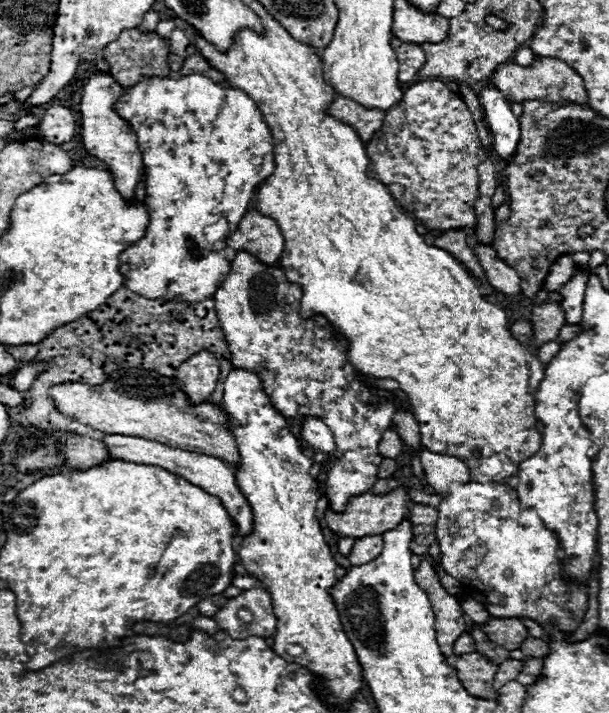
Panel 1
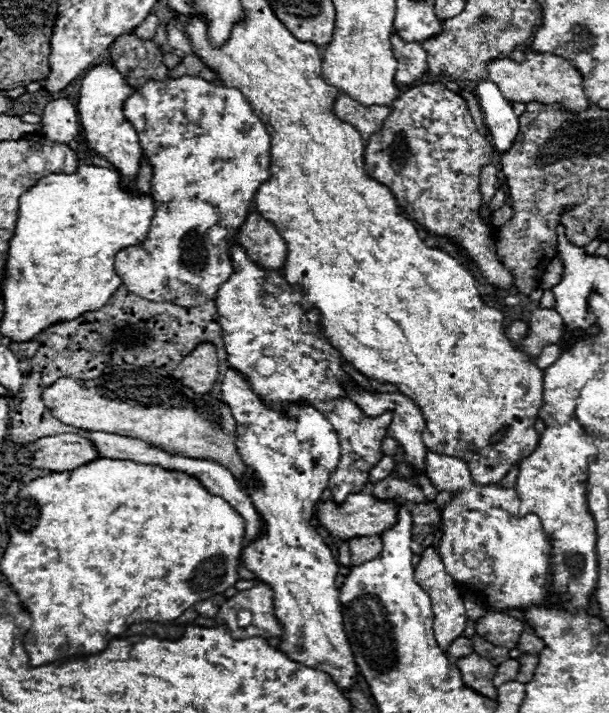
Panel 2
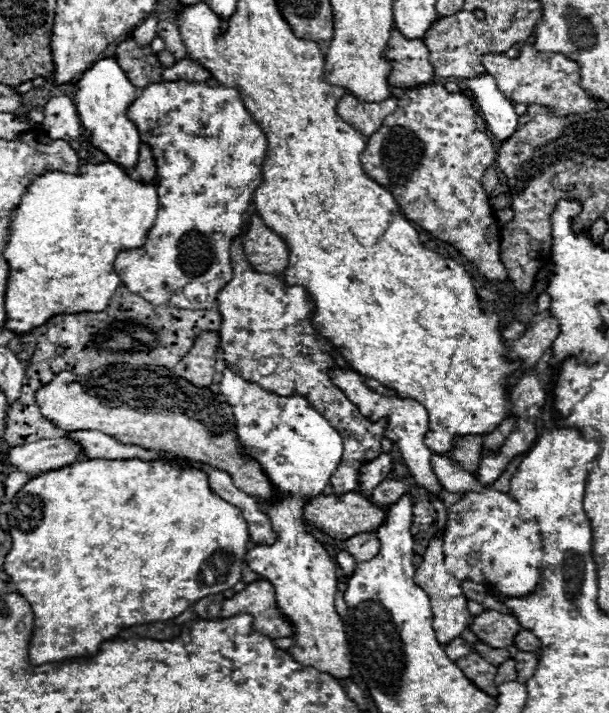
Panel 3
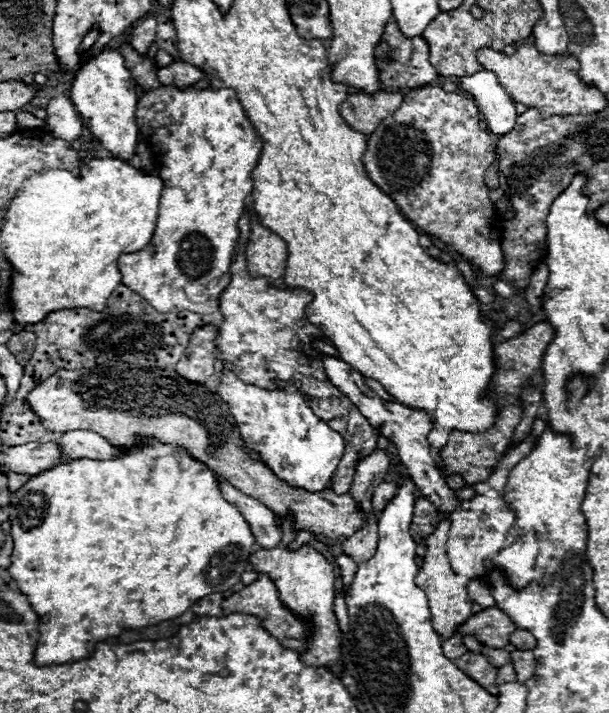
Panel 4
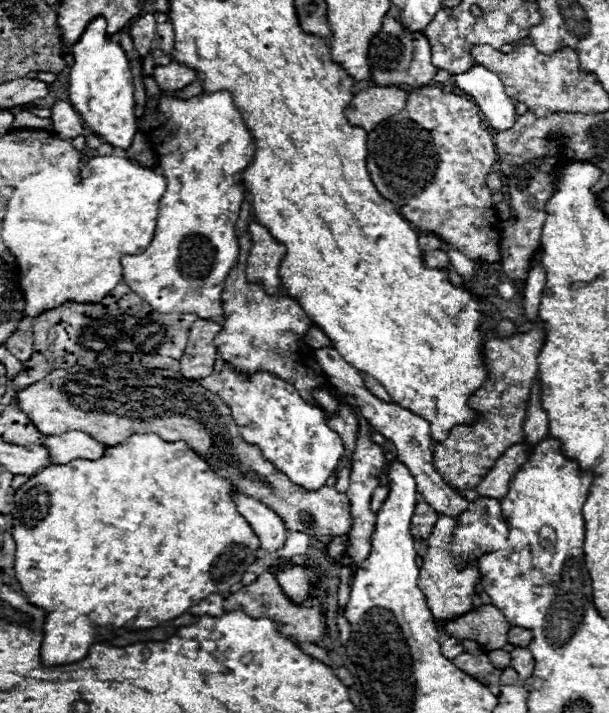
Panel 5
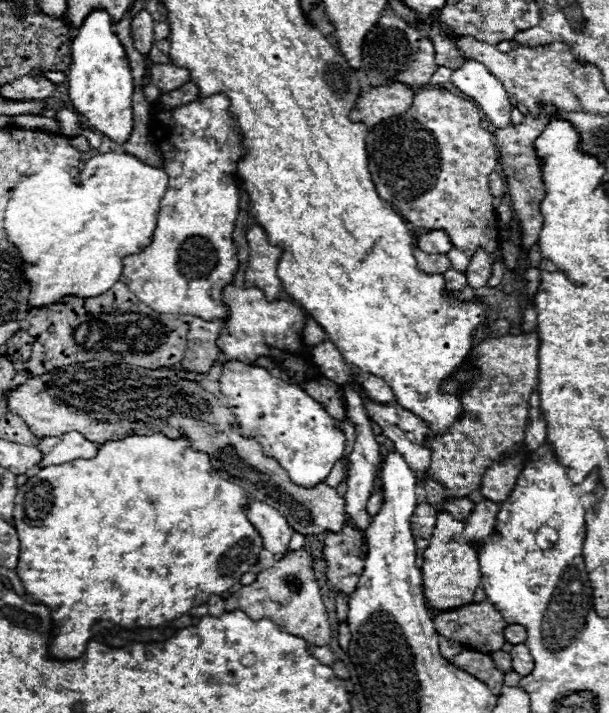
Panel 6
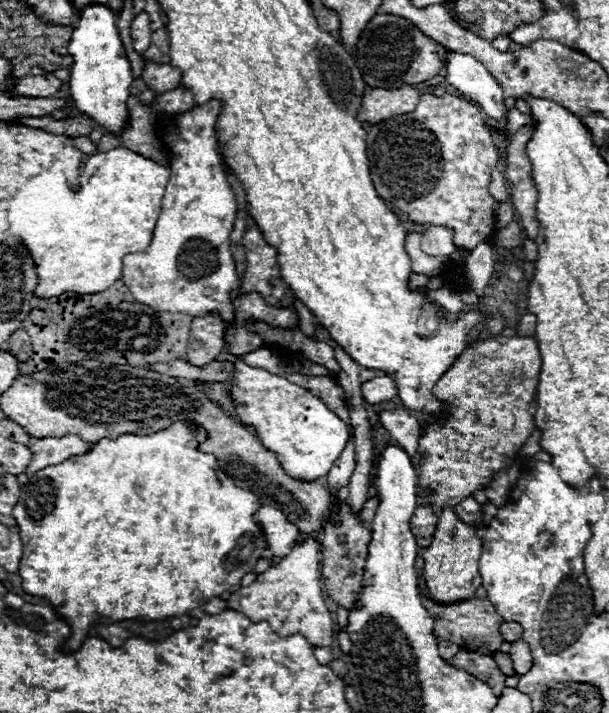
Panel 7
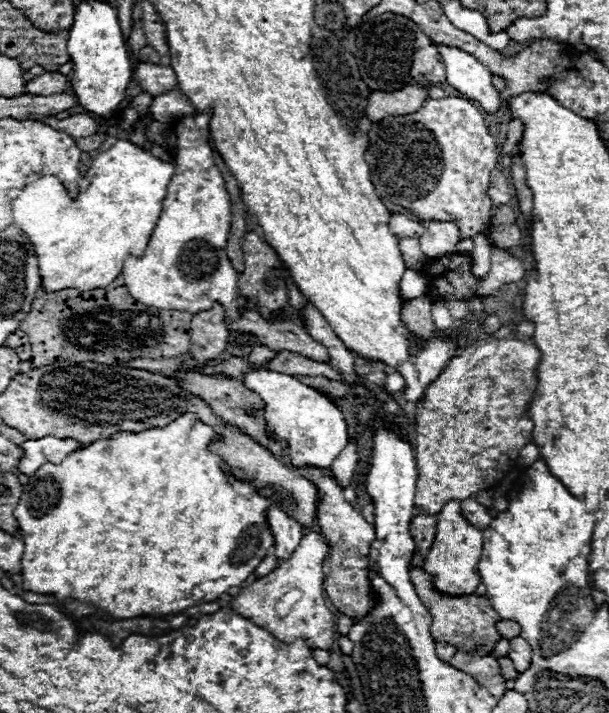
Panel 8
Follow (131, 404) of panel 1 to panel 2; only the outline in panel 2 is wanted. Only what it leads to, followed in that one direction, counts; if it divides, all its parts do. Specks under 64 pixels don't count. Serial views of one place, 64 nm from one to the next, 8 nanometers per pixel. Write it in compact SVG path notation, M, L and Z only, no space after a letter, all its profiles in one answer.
M122 364L106 368L100 378L88 382L74 380L72 376L58 378L42 392L42 400L54 412L54 416L68 426L78 426L84 430L110 430L110 434L142 438L144 442L150 442L174 454L188 454L190 458L212 458L214 462L222 462L222 466L226 466L238 480L246 474L246 466L238 456L234 444L236 422L230 414L230 408L222 400L216 400L212 394L194 394L162 368L136 368L130 364Z

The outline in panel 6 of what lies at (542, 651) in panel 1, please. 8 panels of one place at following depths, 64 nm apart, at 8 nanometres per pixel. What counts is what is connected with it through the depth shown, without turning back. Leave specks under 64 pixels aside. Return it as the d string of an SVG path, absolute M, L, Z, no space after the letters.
M510 624L510 626L504 630L504 638L506 638L506 642L510 642L510 644L526 642L526 630L524 630L520 624Z

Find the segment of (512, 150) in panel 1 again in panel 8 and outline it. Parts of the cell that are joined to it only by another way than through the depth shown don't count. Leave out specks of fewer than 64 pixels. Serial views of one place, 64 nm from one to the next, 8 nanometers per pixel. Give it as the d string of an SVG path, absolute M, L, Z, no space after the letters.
M438 46L438 52L446 68L448 84L466 94L470 100L480 102L488 114L496 114L500 110L500 92L492 84L490 70L472 54L466 54L458 48Z

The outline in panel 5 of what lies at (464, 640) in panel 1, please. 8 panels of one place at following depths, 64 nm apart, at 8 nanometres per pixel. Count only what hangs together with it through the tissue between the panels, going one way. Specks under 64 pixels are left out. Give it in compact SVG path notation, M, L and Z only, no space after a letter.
M446 638L442 642L442 654L446 654L446 658L456 658L462 652L464 652L464 646L458 638Z

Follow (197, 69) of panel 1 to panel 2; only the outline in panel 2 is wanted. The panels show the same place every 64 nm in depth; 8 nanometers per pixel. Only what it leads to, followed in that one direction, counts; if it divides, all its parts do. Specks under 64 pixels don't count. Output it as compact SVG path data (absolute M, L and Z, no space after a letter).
M192 54L192 56L186 56L182 62L180 62L180 66L176 66L176 68L172 68L170 72L168 72L168 76L170 78L180 78L180 76L200 76L200 78L206 78L206 80L218 80L218 74L214 72L214 70L210 70L196 54Z

